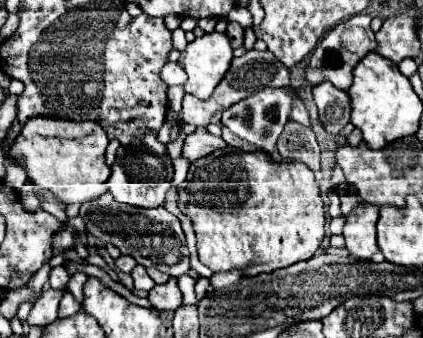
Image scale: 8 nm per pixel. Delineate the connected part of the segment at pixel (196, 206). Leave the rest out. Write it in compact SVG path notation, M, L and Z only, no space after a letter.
M225 147L213 151L207 157L197 159L187 173L183 187L179 189L179 209L191 217L197 235L199 261L217 271L231 271L249 267L249 275L271 273L293 265L295 261L305 261L315 255L321 247L325 235L325 207L319 193L319 185L313 179L313 171L299 161L273 161L265 151L241 151L235 147Z

